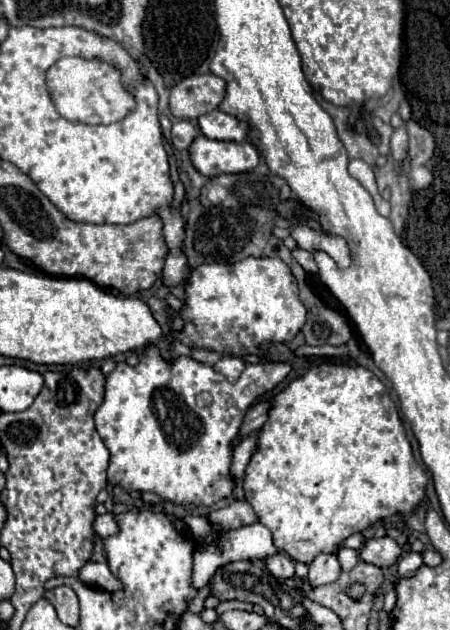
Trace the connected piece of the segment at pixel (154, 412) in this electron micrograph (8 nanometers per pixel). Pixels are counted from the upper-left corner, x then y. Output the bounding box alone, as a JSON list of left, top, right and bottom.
[94,347,288,507]

